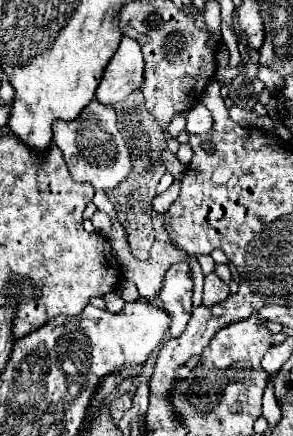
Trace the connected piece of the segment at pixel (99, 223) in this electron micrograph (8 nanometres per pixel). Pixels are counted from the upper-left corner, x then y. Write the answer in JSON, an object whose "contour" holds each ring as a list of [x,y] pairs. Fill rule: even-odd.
{"contour":[[[102,211],[101,213],[94,213],[92,216],[92,224],[96,228],[95,230],[102,235],[102,237],[108,237],[112,230],[110,217]]]}

